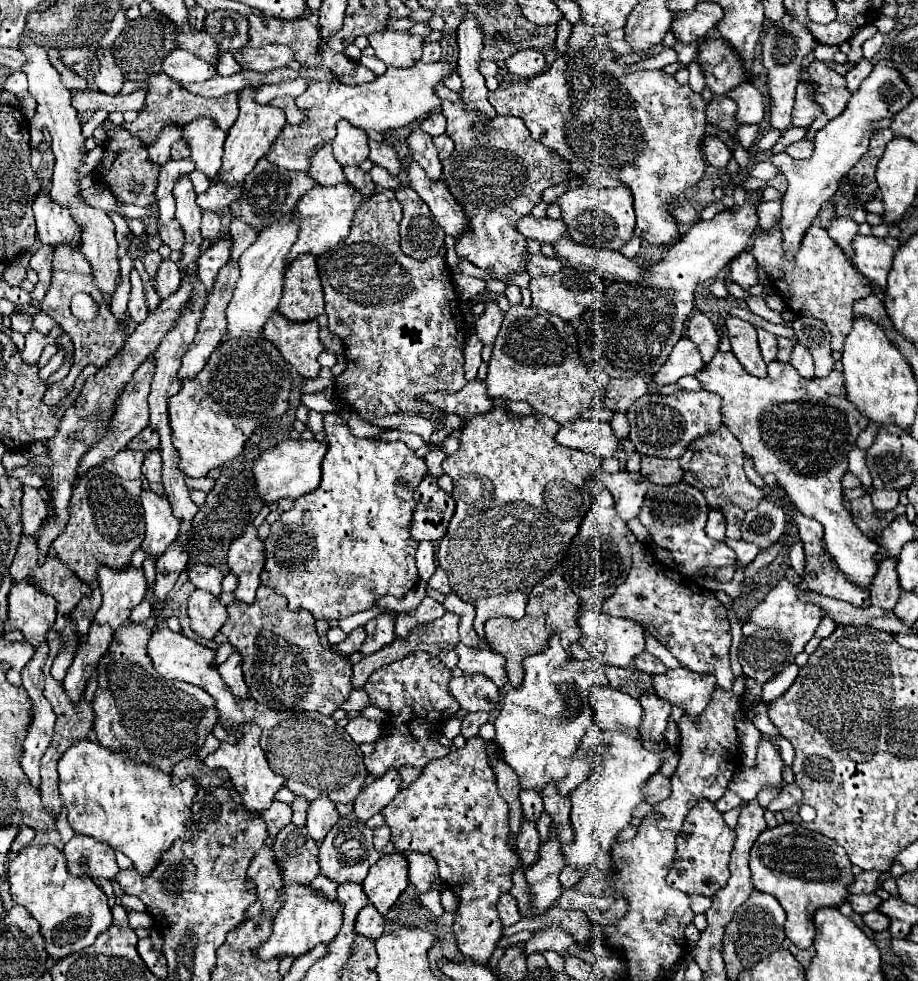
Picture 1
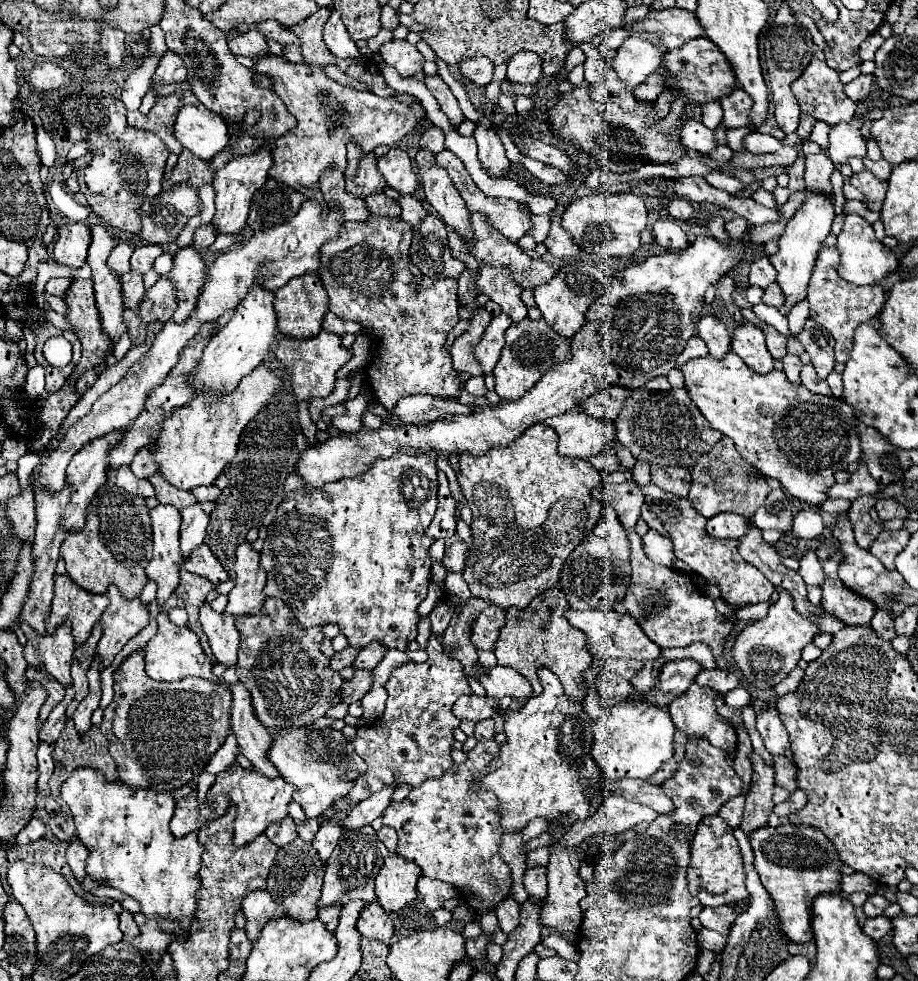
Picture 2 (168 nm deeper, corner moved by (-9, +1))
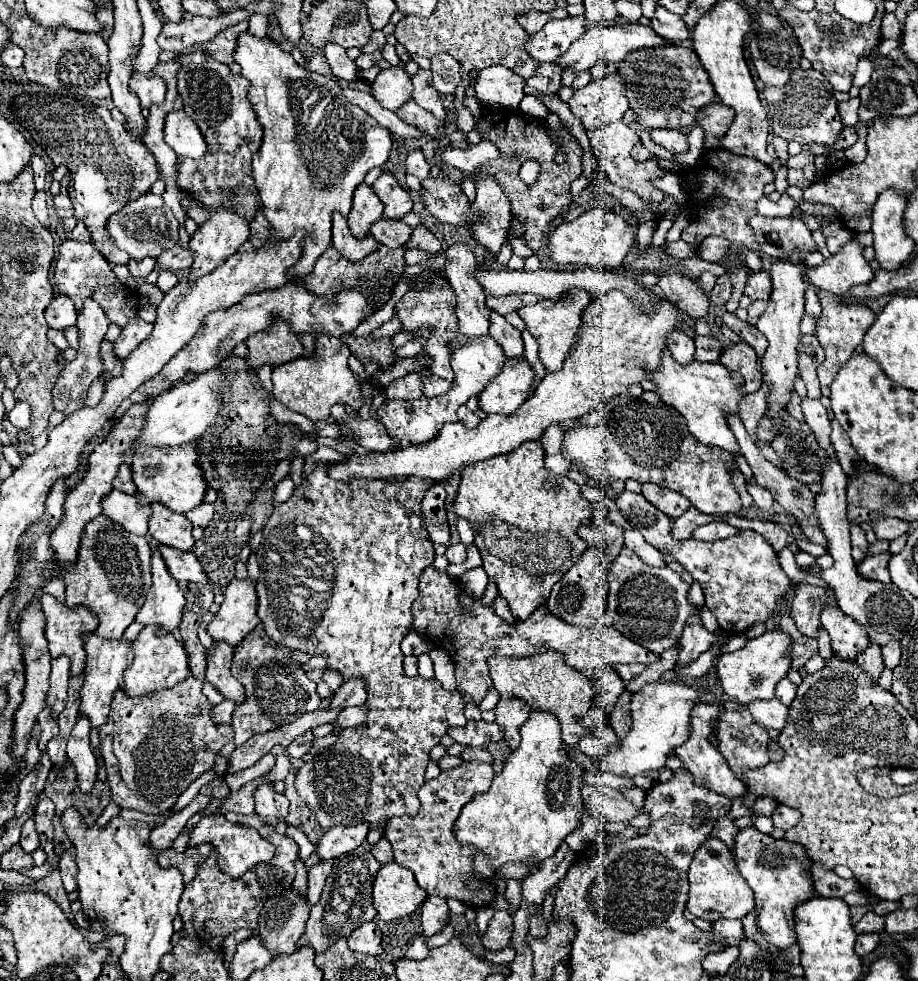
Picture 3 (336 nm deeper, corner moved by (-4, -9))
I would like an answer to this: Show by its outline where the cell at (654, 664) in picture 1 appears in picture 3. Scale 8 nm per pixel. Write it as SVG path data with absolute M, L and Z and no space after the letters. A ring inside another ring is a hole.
M623 690L613 712L611 712L611 726L615 730L617 736L625 736L625 732L629 730L631 726L631 720L629 720L629 702L631 702L631 696L633 692L629 690Z

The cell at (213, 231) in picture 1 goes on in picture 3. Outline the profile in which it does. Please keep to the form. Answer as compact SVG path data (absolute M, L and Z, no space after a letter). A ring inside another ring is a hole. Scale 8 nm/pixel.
M175 246L171 250L165 250L161 252L161 256L157 256L157 262L159 266L165 270L183 270L183 268L189 268L193 264L193 252L189 252L189 248L181 248L181 246Z

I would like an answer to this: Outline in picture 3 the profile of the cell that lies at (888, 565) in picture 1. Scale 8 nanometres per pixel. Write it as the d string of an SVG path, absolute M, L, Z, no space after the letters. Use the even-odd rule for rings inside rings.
M869 644L869 648L865 648L865 652L861 652L861 656L857 656L857 664L859 664L873 680L877 680L879 674L883 672L883 668L885 668L883 656L881 656L881 646L879 646L879 644Z

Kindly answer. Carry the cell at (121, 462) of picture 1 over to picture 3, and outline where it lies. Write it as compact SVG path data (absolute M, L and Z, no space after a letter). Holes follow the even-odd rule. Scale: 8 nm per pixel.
M111 490L103 500L103 514L119 522L125 530L133 534L147 534L147 520L151 516L149 504L137 504L137 494L129 496L125 492Z

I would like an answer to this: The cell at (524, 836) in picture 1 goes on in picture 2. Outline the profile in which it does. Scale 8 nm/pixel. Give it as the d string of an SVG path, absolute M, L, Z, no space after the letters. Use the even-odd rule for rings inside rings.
M536 866L532 870L526 870L524 888L528 892L528 898L534 904L540 904L540 900L544 900L548 896L546 894L546 868L544 866Z

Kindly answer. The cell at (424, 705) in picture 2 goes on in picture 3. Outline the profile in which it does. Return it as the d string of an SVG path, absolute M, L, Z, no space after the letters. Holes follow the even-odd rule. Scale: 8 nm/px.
M322 462L317 465L311 476L295 488L293 496L283 502L277 504L269 522L263 528L263 540L261 546L257 550L257 560L259 560L259 580L257 580L257 596L259 596L259 608L257 614L265 626L267 636L271 636L277 644L293 648L293 650L305 650L311 654L327 654L327 662L329 668L339 670L343 674L343 678L349 676L361 676L367 682L367 702L365 706L369 708L367 714L367 722L359 728L347 728L341 732L339 740L325 748L323 752L315 754L313 758L307 758L305 764L299 768L297 778L295 778L295 788L299 792L299 796L311 806L311 810L317 816L317 822L323 830L329 830L331 826L337 824L357 824L357 822L369 822L371 828L377 828L385 818L391 816L401 816L401 814L417 814L419 810L419 798L417 792L419 788L425 784L425 770L429 764L429 752L435 744L439 744L441 736L447 734L449 726L463 726L467 722L467 718L463 716L463 696L461 690L445 690L441 686L441 682L437 678L427 680L421 676L409 678L403 672L403 654L401 654L401 640L407 636L407 632L411 630L409 624L413 620L411 616L411 604L415 602L415 598L419 596L417 584L419 584L419 576L425 568L429 568L433 564L435 558L435 550L433 550L433 542L427 536L427 530L423 526L423 510L421 510L421 500L425 496L425 490L429 488L425 478L417 478L417 476L407 476L407 480L403 482L389 482L389 480L367 480L359 479L353 482L336 481L329 478L327 468L330 462Z

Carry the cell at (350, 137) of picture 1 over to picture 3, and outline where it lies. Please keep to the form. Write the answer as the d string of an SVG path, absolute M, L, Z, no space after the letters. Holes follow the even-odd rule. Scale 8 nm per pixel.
M359 184L357 192L353 194L353 206L347 216L349 228L357 238L363 238L369 232L369 226L381 218L381 200L377 200L377 194L369 184Z

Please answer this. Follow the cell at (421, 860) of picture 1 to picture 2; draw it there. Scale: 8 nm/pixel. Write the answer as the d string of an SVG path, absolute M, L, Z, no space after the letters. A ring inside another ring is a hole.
M422 876L418 880L418 892L422 894L422 900L428 906L428 910L438 910L438 908L442 908L442 904L446 900L456 896L454 886L438 882L434 878L426 878L426 876Z

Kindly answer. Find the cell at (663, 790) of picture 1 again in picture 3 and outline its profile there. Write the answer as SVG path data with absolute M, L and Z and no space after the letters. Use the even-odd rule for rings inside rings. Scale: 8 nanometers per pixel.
M591 784L581 788L587 804L587 814L599 814L613 822L627 822L639 814L647 814L643 808L633 806L621 790L607 788L603 784Z

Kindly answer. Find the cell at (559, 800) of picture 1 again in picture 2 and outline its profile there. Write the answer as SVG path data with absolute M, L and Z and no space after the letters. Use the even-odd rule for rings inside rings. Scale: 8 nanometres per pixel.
M560 842L550 846L550 862L548 862L548 898L546 904L540 910L540 922L542 928L548 928L552 932L560 934L576 934L582 924L582 910L578 902L586 896L584 882L578 876L578 868L582 862L582 856L576 852L576 848L562 848Z

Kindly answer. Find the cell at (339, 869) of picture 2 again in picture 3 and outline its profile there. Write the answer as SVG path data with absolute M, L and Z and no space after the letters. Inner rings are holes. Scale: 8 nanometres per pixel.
M359 846L351 854L347 852L345 856L339 856L337 860L333 860L333 872L329 874L325 882L321 900L311 906L311 916L307 920L305 934L301 936L297 946L311 944L315 952L319 954L327 946L331 946L339 936L349 936L359 924L373 920L377 912L371 904L371 888L379 868L381 868L379 860L365 846Z

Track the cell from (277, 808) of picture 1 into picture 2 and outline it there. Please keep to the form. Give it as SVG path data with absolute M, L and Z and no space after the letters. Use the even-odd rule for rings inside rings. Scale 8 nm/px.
M288 816L286 822L282 822L282 826L270 826L270 830L266 830L266 836L270 838L272 844L276 844L278 848L290 844L296 840L296 824L294 820Z

